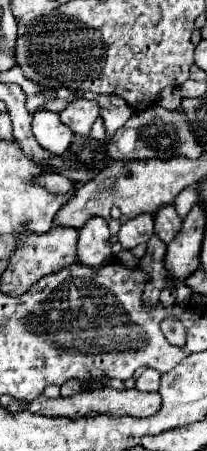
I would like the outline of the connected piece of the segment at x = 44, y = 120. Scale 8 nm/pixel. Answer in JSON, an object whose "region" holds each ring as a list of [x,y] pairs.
{"region":[[[52,111],[34,113],[32,131],[40,147],[50,151],[52,155],[64,155],[70,149],[74,137],[72,129],[60,121],[58,113]]]}

